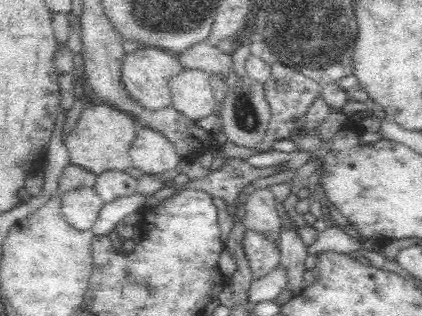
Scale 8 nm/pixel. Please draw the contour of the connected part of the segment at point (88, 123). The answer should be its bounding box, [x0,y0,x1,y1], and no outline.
[63,104,138,175]

